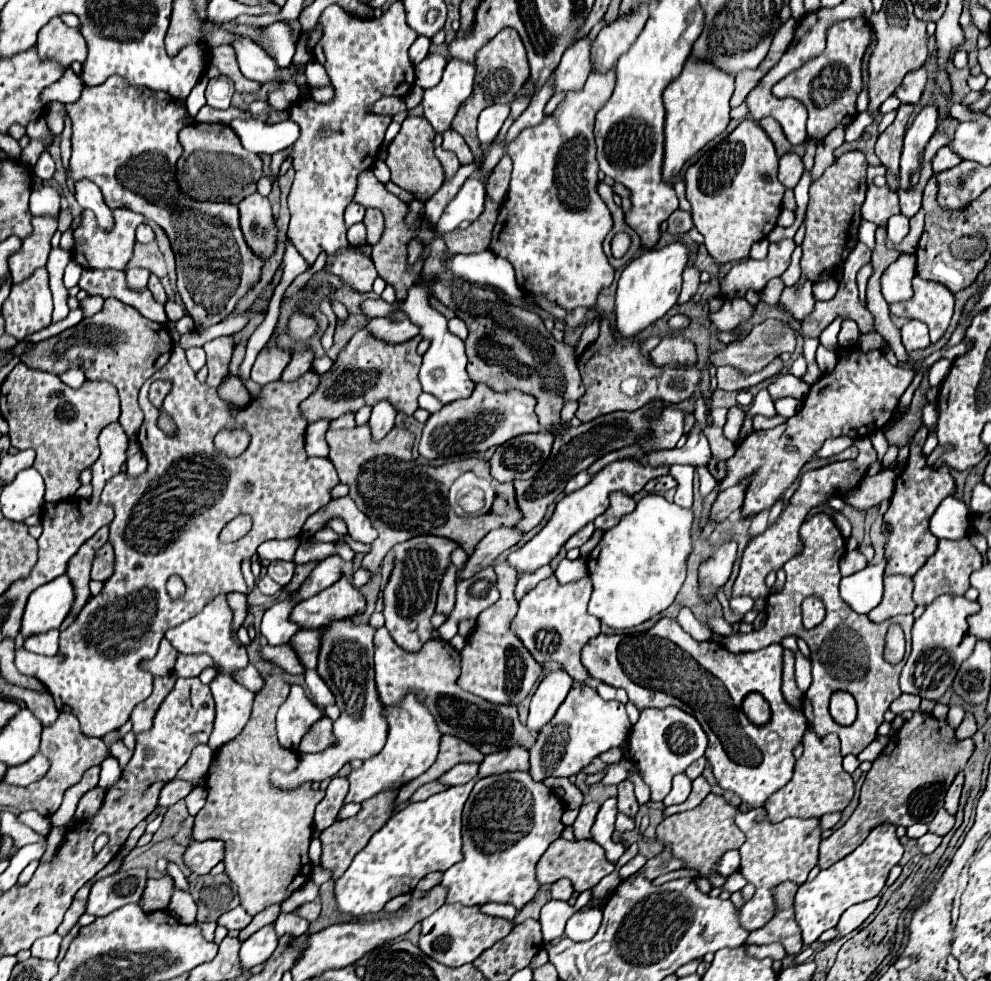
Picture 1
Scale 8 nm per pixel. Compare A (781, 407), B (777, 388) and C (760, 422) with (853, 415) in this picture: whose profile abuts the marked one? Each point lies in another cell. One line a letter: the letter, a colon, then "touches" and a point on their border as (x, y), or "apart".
A: touches (796, 412)
B: touches (807, 393)
C: touches (771, 427)

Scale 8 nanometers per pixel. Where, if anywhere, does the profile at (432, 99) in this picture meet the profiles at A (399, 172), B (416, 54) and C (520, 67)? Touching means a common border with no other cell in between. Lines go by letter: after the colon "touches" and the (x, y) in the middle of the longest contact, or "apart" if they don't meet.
A: touches (430, 124)
B: apart
C: touches (466, 98)

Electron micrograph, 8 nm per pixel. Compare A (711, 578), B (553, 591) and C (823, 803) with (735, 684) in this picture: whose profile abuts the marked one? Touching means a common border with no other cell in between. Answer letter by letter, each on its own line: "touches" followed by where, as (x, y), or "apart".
A: apart
B: touches (581, 652)
C: touches (782, 786)

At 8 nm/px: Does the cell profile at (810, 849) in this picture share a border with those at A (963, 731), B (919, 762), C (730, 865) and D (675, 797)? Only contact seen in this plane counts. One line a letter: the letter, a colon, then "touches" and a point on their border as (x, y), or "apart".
A: apart
B: touches (817, 851)
C: touches (740, 859)
D: apart

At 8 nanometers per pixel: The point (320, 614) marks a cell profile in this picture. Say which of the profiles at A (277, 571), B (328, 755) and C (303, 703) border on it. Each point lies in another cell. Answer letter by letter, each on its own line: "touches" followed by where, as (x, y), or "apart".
A: apart
B: touches (333, 619)
C: apart

